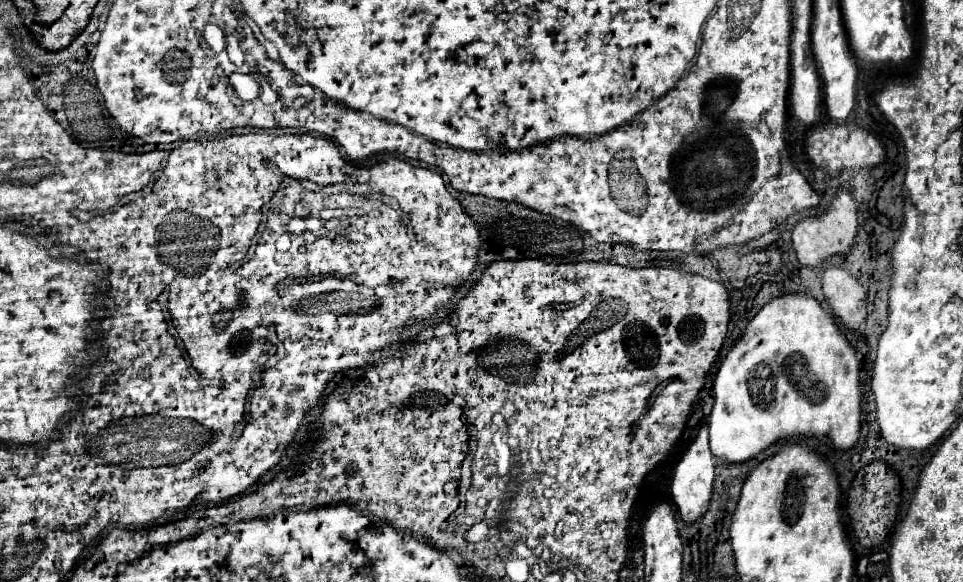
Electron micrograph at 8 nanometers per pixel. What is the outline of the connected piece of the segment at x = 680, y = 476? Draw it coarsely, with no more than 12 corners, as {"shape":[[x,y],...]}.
{"shape":[[709,424],[673,468],[671,498],[685,522],[707,512],[713,488]]}

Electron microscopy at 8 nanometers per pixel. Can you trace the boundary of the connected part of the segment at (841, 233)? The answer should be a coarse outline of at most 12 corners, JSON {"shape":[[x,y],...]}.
{"shape":[[839,188],[829,210],[801,218],[791,238],[799,262],[847,252],[857,204]]}

